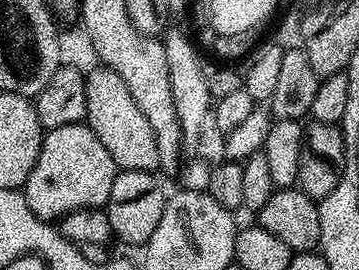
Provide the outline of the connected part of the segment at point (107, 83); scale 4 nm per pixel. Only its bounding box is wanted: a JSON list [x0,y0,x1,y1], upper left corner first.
[85,66,159,173]

